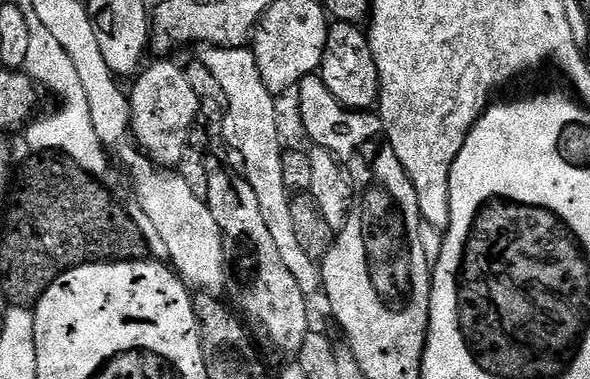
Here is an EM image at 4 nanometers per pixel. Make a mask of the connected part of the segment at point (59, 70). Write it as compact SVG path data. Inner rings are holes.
M37 25L31 32L31 44L29 45L29 53L26 54L26 62L23 69L25 73L36 81L43 89L48 88L52 93L56 94L60 99L60 106L55 110L54 114L46 115L43 120L41 118L31 121L26 128L26 142L32 148L30 149L36 154L54 153L70 157L73 163L78 163L89 174L96 174L99 168L104 168L108 164L106 150L98 138L97 131L94 130L94 122L91 121L90 102L87 101L86 90L83 89L81 78L78 76L78 70L74 69L74 62L71 61L69 54L65 52L61 44L55 39L54 34L50 34L45 27Z

